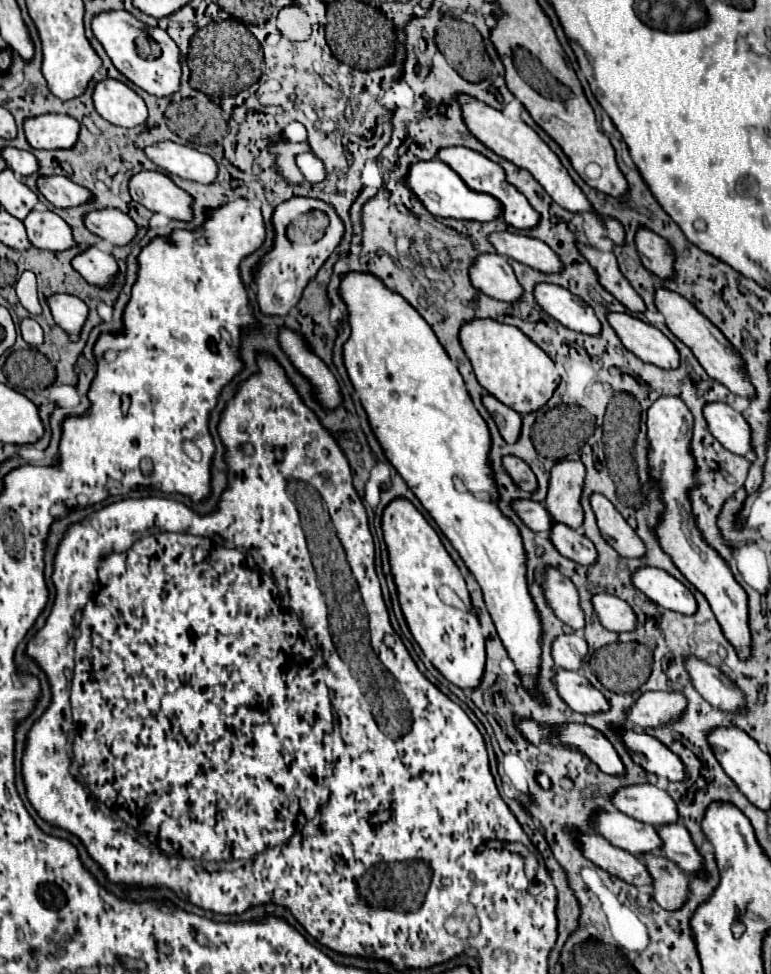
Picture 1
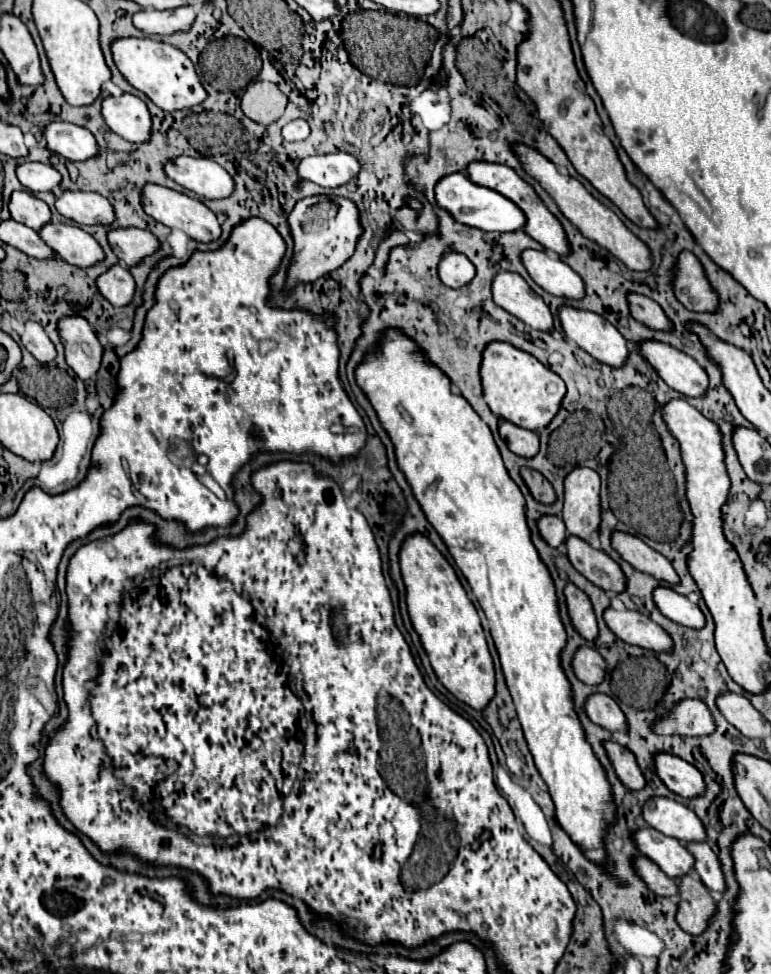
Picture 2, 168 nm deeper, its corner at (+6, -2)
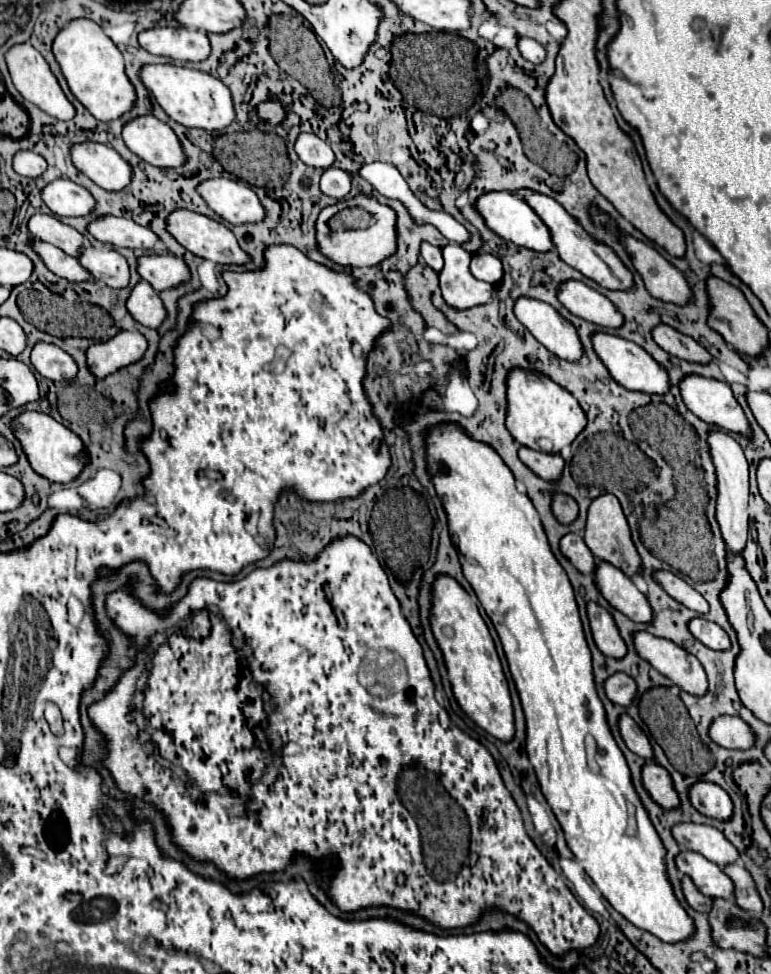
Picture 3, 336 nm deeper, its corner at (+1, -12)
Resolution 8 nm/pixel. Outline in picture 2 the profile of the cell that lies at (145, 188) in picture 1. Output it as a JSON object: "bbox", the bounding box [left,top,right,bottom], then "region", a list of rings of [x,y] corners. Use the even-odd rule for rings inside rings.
{"bbox":[142,183,222,243],"region":[[[150,183],[148,187],[144,187],[144,195],[142,195],[142,197],[150,201],[150,205],[146,205],[144,211],[146,211],[152,219],[160,221],[162,225],[166,225],[166,227],[170,227],[170,229],[180,229],[180,231],[184,231],[190,239],[200,241],[200,243],[210,243],[210,241],[220,239],[222,227],[220,227],[220,223],[218,223],[218,217],[216,217],[202,201],[198,201],[198,199],[194,199],[194,197],[188,197],[188,195],[184,195],[184,193],[172,191],[172,189],[168,189],[168,187],[152,185],[152,183]]]}

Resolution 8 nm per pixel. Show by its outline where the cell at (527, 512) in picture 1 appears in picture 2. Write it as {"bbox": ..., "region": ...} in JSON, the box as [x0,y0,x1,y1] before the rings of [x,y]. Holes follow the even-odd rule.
{"bbox":[538,515,566,547],"region":[[[544,515],[540,517],[540,523],[538,523],[538,529],[540,529],[540,535],[544,537],[544,541],[550,545],[550,547],[560,547],[566,543],[566,525],[560,517],[554,517],[554,515]]]}

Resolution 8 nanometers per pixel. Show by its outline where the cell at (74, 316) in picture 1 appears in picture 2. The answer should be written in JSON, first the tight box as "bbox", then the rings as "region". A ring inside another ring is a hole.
{"bbox":[60,315,104,379],"region":[[[80,315],[60,319],[60,337],[66,341],[66,361],[80,379],[92,379],[102,361],[104,347],[94,329]]]}

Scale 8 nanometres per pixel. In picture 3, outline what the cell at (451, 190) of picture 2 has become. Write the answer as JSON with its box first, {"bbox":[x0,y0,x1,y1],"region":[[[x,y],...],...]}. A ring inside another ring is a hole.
{"bbox":[475,191,551,251],"region":[[[489,191],[477,197],[475,209],[483,217],[485,225],[503,237],[505,241],[513,241],[519,247],[527,247],[531,251],[549,251],[551,249],[551,235],[545,227],[545,223],[537,217],[537,213],[519,197],[509,191]]]}

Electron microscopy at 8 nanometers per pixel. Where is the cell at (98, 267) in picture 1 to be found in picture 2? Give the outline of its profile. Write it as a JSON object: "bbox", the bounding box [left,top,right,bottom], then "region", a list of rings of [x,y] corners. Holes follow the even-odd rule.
{"bbox":[98,265,136,307],"region":[[[114,265],[108,273],[100,275],[98,287],[100,287],[100,293],[102,293],[112,305],[124,307],[124,305],[130,305],[130,303],[132,303],[136,283],[134,283],[134,277],[132,277],[132,273],[130,273],[128,267]]]}

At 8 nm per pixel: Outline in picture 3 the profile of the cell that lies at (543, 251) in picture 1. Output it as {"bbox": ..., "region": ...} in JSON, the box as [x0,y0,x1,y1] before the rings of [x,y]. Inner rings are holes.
{"bbox":[557,281,623,325],"region":[[[561,281],[561,285],[557,285],[557,299],[567,311],[595,325],[623,325],[623,315],[615,309],[615,305],[605,295],[601,295],[599,291],[591,289],[581,281]]]}

